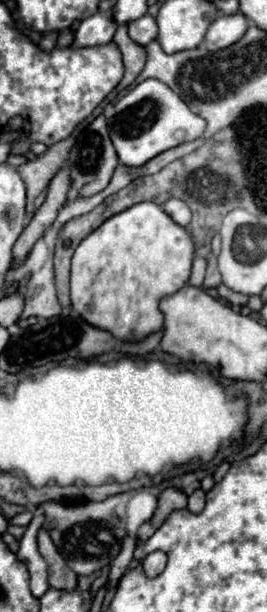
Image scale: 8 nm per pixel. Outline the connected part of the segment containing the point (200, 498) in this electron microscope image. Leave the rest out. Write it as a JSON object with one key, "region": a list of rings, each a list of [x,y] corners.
{"region":[[[197,488],[191,496],[189,496],[189,506],[187,510],[193,514],[199,514],[205,508],[205,492],[201,488]]]}

